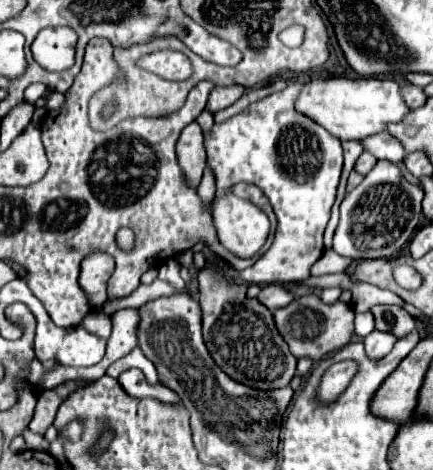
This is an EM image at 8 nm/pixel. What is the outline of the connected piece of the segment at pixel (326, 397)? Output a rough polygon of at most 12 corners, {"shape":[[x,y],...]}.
{"shape":[[354,361],[328,367],[316,389],[318,403],[336,401],[357,371]]}

